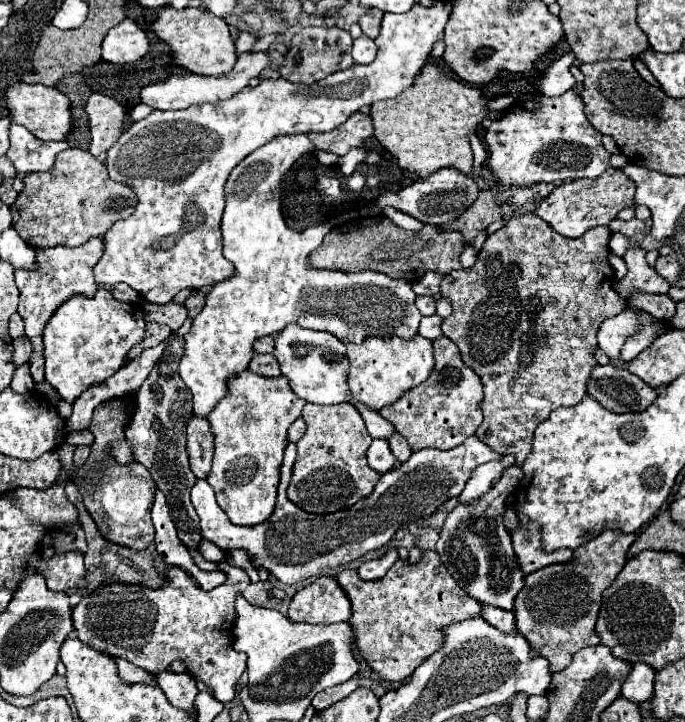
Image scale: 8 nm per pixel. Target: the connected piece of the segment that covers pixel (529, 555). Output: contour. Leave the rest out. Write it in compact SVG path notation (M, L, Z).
M528 522L526 526L520 526L516 530L510 532L512 536L512 548L518 560L520 570L526 574L536 572L544 566L556 564L556 562L568 562L572 559L573 551L568 548L556 550L552 554L542 552L542 544L540 544L540 526L536 522Z

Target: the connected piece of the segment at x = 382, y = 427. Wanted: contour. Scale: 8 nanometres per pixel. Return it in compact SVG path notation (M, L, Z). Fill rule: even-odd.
M354 404L354 406L358 408L360 416L364 418L366 428L368 428L368 432L370 432L370 436L372 436L372 438L388 438L390 434L394 434L394 432L396 432L396 430L394 430L394 426L386 424L386 420L384 420L376 410L370 410L370 408L368 408L368 406L364 406L364 404Z

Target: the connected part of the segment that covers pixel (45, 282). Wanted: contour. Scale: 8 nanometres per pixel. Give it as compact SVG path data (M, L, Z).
M96 236L90 238L86 244L76 248L66 246L54 246L54 248L36 248L36 266L32 270L16 270L16 286L20 290L20 304L18 314L22 316L26 328L24 334L32 342L32 356L30 356L30 372L34 382L44 382L44 344L42 344L42 332L50 316L70 298L76 294L82 296L94 296L96 294L96 282L92 268L104 254L104 238Z

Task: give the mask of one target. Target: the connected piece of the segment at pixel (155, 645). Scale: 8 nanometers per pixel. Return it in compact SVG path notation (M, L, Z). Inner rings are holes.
M170 568L162 588L150 590L136 584L114 584L114 606L98 608L94 626L84 626L86 634L80 638L110 656L120 656L158 674L158 668L168 668L174 660L186 662L192 676L212 688L218 702L228 704L234 698L234 686L246 670L246 654L232 648L234 630L234 602L238 586L222 584L210 592L200 590L182 568Z

